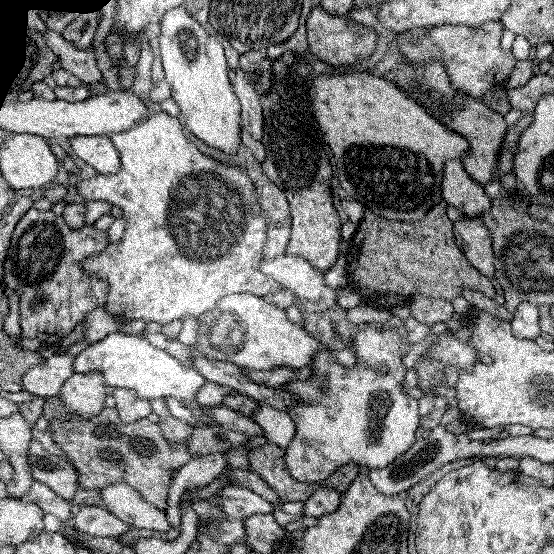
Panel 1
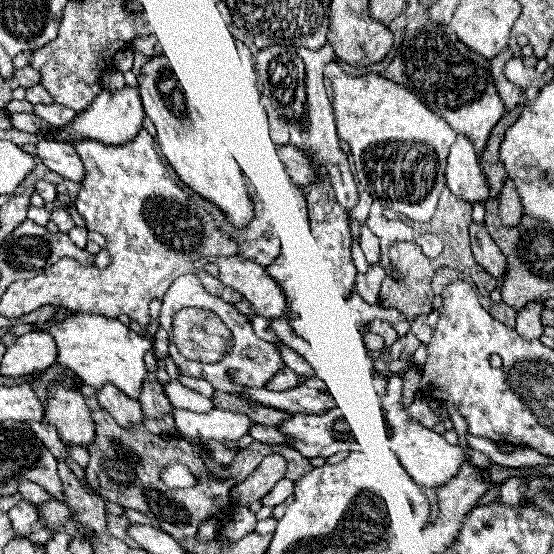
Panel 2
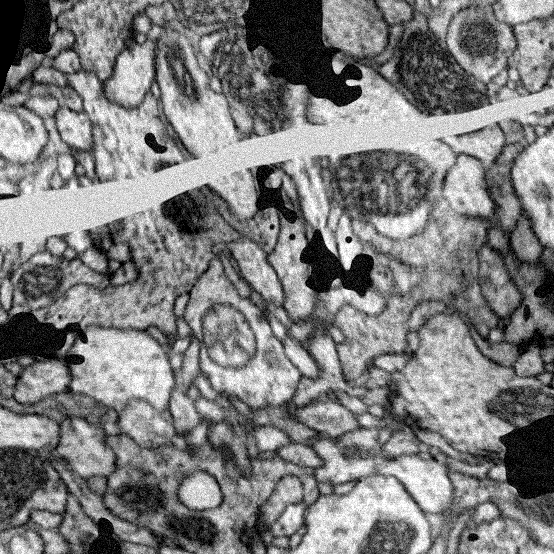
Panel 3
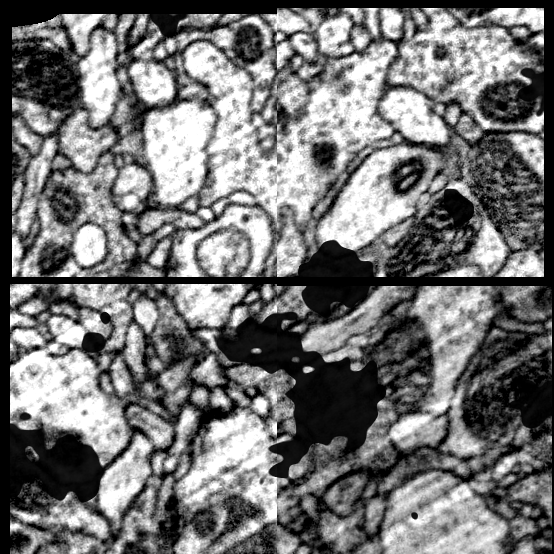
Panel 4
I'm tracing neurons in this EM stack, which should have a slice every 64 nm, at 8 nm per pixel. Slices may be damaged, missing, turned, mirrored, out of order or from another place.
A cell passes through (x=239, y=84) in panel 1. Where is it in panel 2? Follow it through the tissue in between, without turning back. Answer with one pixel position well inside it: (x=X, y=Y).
(x=280, y=133)

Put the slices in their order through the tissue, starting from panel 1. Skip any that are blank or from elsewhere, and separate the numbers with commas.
1, 2, 3, 4

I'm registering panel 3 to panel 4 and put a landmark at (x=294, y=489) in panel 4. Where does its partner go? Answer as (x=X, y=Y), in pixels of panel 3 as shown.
(x=481, y=346)

